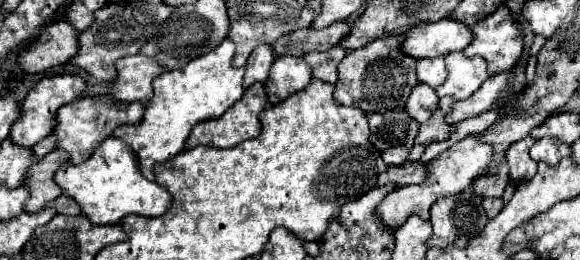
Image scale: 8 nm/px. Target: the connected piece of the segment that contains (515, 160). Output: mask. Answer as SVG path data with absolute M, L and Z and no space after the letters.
M525 137L525 139L521 139L509 147L507 163L509 163L509 175L513 179L525 181L525 179L531 179L535 175L537 161L533 161L529 157L529 149L533 143L535 143L533 137Z

